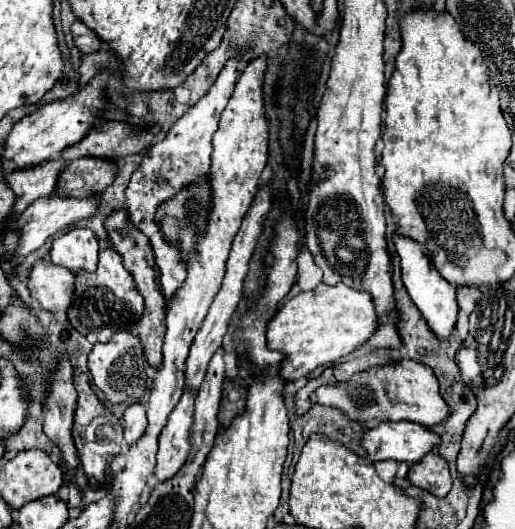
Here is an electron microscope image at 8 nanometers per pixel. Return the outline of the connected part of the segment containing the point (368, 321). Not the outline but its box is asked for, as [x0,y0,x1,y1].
[267,283,379,381]

